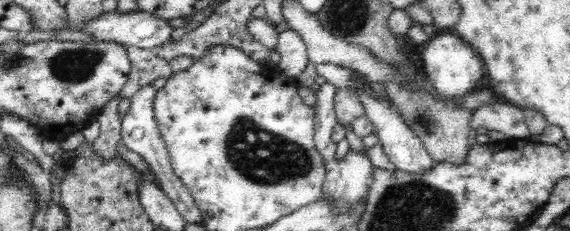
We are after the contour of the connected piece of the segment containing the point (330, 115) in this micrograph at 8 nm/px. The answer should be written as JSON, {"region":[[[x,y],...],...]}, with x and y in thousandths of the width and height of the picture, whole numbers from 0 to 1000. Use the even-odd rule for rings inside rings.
{"region":[[[572,355],[553,398],[554,442],[549,459],[553,485],[553,636],[570,701],[582,693],[586,658],[589,658],[589,619],[582,610],[581,580],[591,532],[588,416],[593,385],[584,364]]]}

